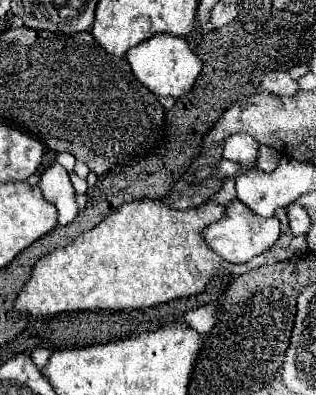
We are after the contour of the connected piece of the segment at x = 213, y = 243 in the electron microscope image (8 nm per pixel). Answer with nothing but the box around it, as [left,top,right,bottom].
[202,199,280,263]

